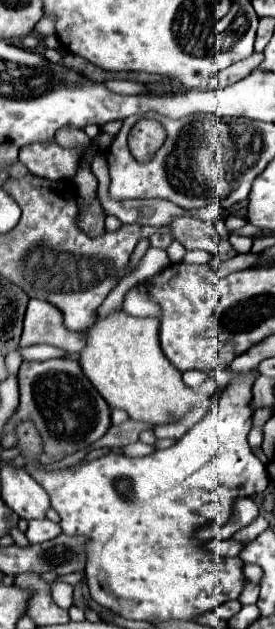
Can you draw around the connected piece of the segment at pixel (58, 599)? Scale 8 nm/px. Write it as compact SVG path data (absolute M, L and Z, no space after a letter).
M55 581L52 585L53 601L63 609L69 609L73 605L74 587L61 581Z

